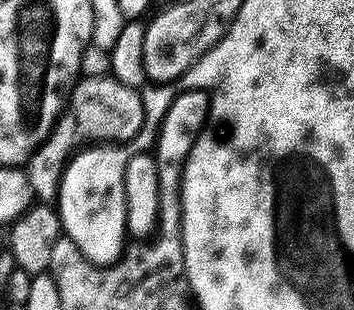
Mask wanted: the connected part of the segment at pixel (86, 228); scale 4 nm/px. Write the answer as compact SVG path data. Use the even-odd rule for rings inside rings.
M89 145L81 150L65 164L65 174L61 176L61 189L57 192L55 207L67 238L75 241L78 249L92 263L108 265L120 259L123 244L127 239L126 160L123 155L121 159L122 148L117 145Z

